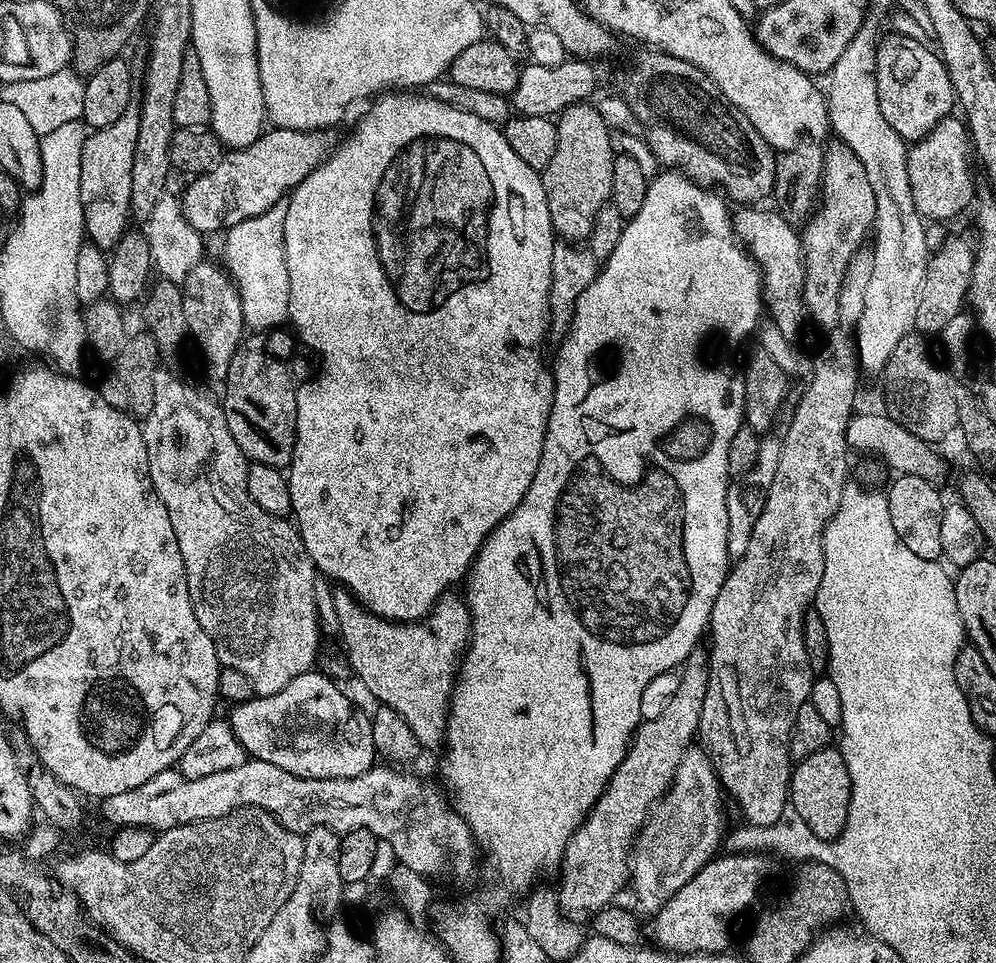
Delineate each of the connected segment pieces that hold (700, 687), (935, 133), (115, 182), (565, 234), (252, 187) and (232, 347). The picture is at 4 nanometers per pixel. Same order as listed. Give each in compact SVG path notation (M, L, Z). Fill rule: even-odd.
M697 646L684 660L680 674L672 697L665 702L656 720L645 719L636 729L628 753L612 775L612 781L566 846L564 861L558 869L558 897L560 911L569 917L581 918L587 912L596 914L611 905L623 888L625 891L630 880L630 853L634 841L672 787L682 758L693 747L692 739L697 739L702 702L706 702L708 689L707 651Z
M959 115L942 118L922 139L915 141L907 149L910 193L914 206L925 221L952 220L964 207L974 200L972 192L972 174L968 170L970 158L970 137L966 124Z
M130 103L118 122L108 128L95 129L82 146L80 197L84 207L84 230L87 239L103 250L114 249L130 228L130 170L134 170L134 146L138 142L139 121L139 103Z
M592 102L572 104L564 109L559 113L555 126L558 146L554 150L554 158L550 158L542 170L552 231L561 241L584 242L592 232L598 212L612 199L614 136Z
M283 126L264 130L250 146L224 154L209 172L197 175L180 196L186 222L201 234L223 233L246 218L266 214L270 206L285 199L309 174L328 159L338 136L335 131L303 132Z
M201 262L190 270L190 274L182 281L184 309L188 315L188 330L191 339L196 339L204 360L208 363L208 380L219 390L227 389L228 371L236 349L241 347L240 340L246 333L242 302L239 292L234 290L233 281L225 271L215 268L209 262Z

